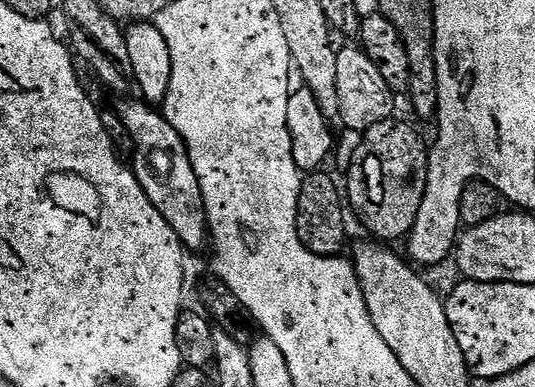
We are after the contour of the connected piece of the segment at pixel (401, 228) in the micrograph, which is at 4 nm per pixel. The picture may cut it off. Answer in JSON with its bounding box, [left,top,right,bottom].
[347,121,427,241]

